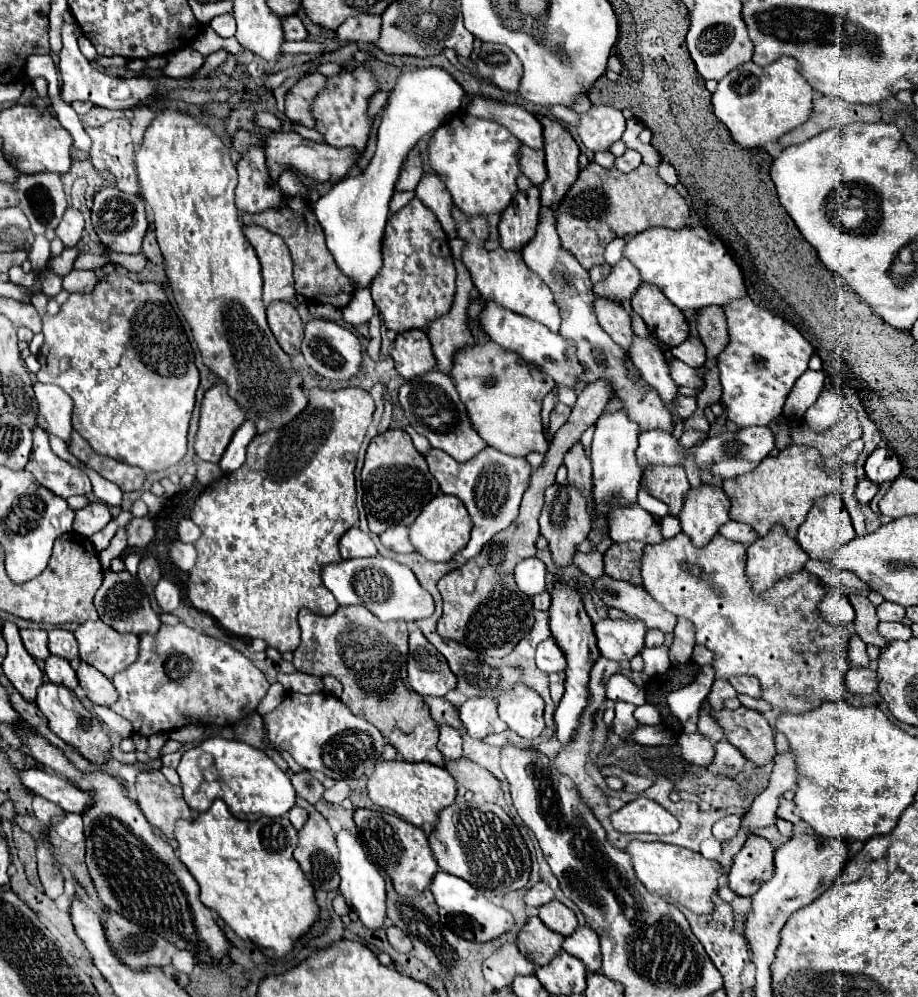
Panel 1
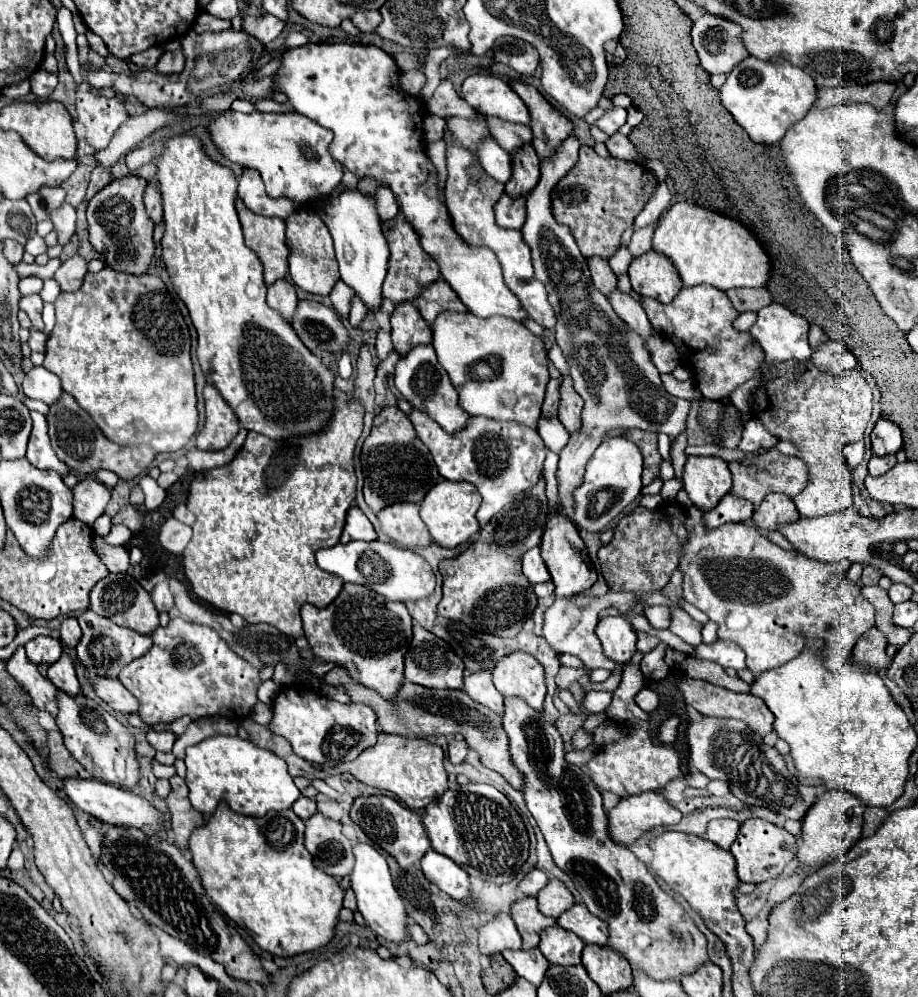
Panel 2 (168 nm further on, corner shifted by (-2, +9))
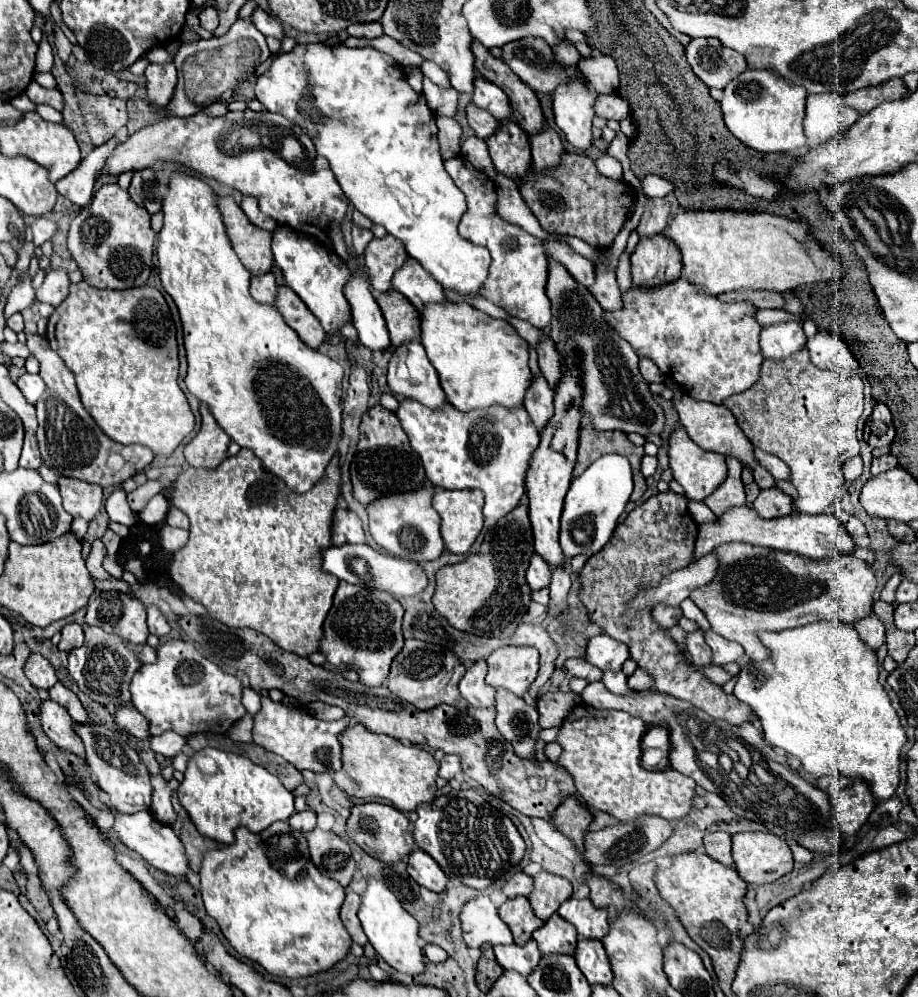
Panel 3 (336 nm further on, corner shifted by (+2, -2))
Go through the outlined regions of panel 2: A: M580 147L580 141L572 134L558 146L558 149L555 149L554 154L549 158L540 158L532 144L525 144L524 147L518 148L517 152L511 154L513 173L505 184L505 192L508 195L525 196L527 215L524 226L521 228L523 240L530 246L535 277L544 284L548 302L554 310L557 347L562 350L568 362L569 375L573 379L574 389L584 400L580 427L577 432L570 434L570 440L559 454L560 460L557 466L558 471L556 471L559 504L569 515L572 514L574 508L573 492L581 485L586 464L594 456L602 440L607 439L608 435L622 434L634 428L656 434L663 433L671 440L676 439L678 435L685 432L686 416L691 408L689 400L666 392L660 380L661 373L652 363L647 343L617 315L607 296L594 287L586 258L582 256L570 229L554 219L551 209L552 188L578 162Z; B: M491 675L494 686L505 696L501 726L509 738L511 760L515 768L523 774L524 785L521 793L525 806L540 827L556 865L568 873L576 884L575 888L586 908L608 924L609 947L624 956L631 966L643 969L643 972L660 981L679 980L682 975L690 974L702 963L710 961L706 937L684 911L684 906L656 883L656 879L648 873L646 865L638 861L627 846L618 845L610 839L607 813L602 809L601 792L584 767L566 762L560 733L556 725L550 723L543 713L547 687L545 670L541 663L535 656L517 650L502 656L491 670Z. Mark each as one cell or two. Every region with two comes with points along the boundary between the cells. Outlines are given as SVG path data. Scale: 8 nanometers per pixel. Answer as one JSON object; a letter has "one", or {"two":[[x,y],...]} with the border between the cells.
{"A":{"two":[[541,158],[539,161],[539,178],[527,193],[527,196]]},"B":{"two":[[505,696],[519,696],[530,707],[542,711]]}}

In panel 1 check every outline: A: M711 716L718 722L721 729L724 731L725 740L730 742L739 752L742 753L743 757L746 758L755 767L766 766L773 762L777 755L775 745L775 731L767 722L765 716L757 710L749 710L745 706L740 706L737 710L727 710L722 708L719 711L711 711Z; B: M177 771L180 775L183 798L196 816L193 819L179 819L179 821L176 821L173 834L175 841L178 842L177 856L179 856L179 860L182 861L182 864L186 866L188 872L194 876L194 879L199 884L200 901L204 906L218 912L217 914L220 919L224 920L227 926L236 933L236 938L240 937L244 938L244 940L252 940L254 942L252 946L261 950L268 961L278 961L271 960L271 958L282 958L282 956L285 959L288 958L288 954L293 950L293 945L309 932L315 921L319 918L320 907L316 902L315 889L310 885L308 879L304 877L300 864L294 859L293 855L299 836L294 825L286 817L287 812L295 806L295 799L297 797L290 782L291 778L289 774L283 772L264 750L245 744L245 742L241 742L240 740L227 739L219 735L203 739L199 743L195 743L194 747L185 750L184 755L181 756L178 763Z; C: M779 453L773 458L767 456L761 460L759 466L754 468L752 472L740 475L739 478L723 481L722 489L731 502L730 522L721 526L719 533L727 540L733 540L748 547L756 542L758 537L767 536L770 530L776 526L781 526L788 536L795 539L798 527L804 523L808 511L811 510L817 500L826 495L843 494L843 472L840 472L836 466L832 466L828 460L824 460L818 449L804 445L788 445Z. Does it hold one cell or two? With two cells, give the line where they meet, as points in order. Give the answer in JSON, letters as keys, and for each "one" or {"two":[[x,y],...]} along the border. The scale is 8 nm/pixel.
{"A":"one","B":{"two":[[196,814],[208,809],[218,798],[240,819],[252,820],[262,816],[285,816]]},"C":{"two":[[730,519],[746,523],[759,536]]}}

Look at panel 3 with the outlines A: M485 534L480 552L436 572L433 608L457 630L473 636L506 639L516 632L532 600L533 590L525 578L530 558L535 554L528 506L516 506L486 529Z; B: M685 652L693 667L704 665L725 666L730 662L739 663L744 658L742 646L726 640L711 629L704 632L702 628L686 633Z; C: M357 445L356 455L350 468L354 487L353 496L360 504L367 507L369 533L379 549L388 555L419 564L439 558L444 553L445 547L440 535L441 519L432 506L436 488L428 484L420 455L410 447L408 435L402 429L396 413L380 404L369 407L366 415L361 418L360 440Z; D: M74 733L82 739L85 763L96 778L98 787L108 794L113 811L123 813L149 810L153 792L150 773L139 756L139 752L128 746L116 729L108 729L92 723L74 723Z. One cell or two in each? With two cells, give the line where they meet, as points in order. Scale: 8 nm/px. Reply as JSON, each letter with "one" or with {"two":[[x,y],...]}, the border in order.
{"A":"one","B":{"two":[[705,632],[704,639],[710,648],[711,663]]},"C":{"two":[[428,485],[412,493],[394,494],[375,499],[368,507]]},"D":"one"}

